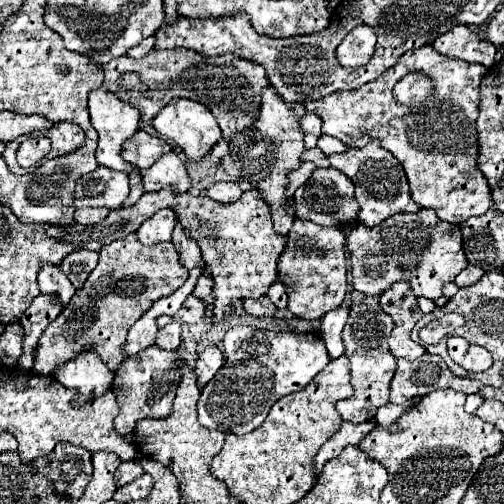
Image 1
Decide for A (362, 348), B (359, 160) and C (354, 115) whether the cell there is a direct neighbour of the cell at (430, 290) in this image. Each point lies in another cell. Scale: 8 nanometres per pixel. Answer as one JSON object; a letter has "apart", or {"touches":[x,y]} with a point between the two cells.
{"A":{"touches":[366,294]},"B":{"touches":[387,218]},"C":{"touches":[438,216]}}

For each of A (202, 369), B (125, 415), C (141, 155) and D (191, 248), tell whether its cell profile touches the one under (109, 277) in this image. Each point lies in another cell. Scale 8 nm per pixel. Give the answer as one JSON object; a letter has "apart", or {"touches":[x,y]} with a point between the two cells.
{"A":"apart","B":{"touches":[121,362]},"C":"apart","D":{"touches":[179,255]}}

